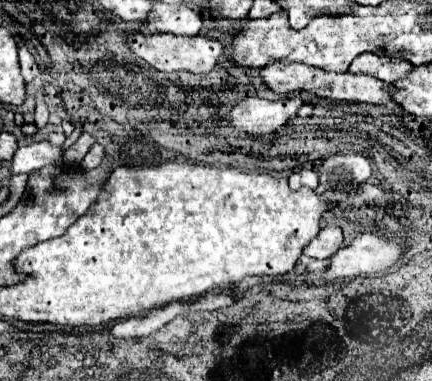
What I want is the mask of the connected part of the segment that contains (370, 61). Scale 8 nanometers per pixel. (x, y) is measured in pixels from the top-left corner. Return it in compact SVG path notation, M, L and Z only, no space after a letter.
M364 52L360 56L356 56L348 68L348 72L356 72L356 74L366 74L366 76L374 76L380 78L384 82L396 82L400 78L404 78L414 66L408 60L402 58L390 58L390 56L378 56L372 52Z

